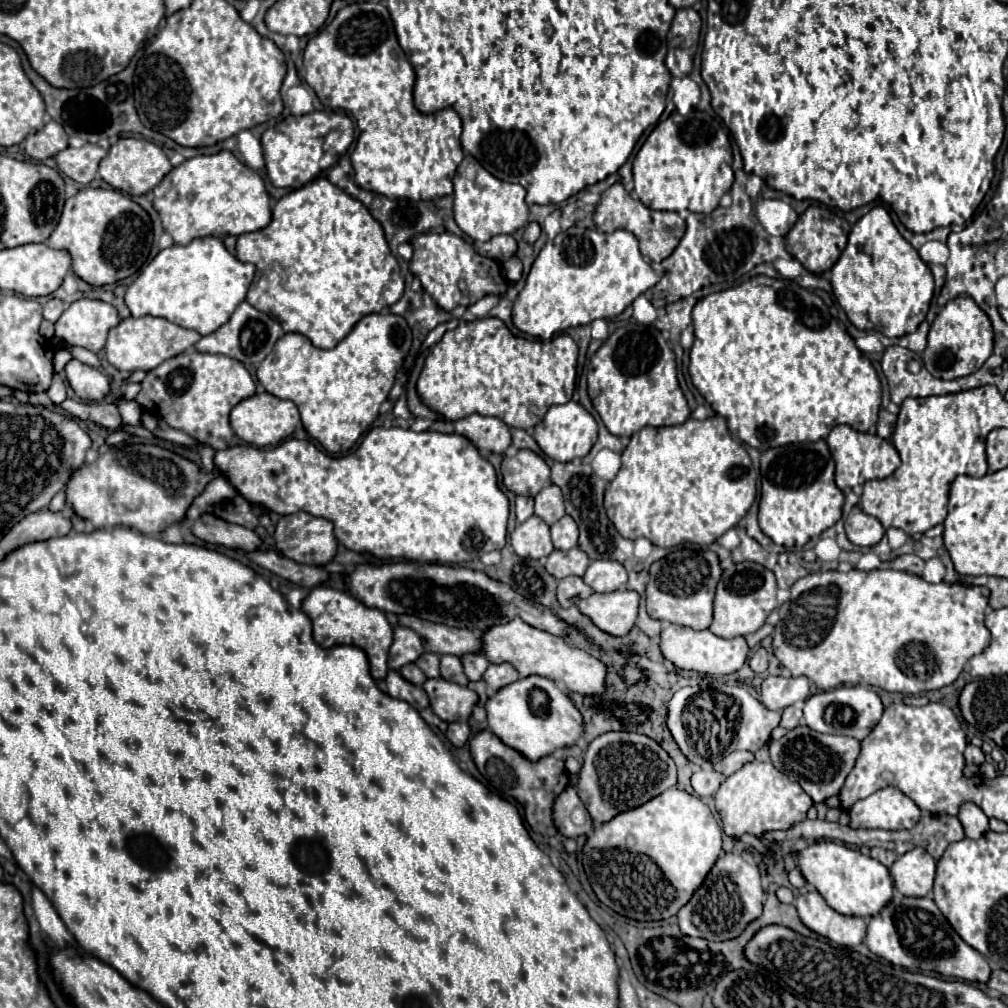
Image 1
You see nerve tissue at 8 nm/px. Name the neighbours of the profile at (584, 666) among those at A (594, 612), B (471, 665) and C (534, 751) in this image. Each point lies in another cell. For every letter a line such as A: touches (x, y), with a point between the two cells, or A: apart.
A: apart
B: touches (485, 656)
C: touches (549, 679)

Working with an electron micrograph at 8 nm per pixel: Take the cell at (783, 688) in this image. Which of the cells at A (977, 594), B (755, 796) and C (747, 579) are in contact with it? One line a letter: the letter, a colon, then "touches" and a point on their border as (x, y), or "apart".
A: touches (805, 677)
B: apart
C: apart

